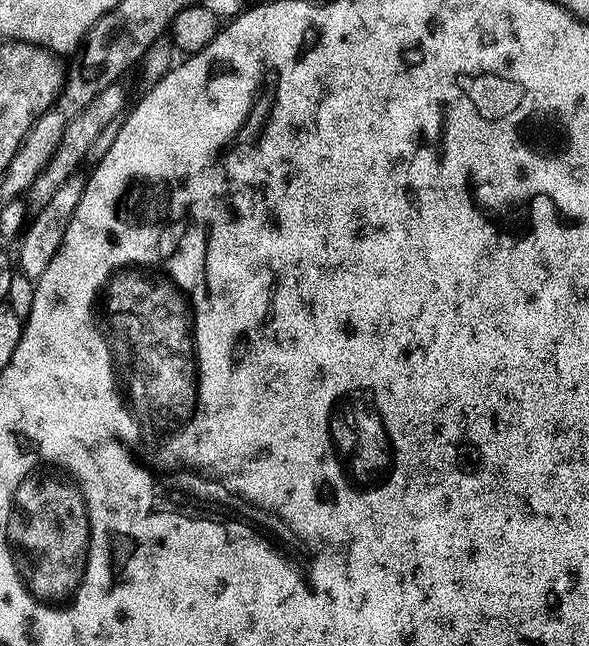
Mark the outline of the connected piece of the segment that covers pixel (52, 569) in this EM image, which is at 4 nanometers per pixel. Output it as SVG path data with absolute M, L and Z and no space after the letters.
M32 456L28 472L16 480L16 488L8 492L8 512L4 512L4 548L8 548L8 560L12 560L12 572L24 588L24 596L48 612L72 612L80 592L84 592L84 580L88 580L88 568L92 568L92 544L96 544L96 524L92 524L92 500L88 500L88 488L84 488L84 476L64 464L64 460L52 460L52 456Z

